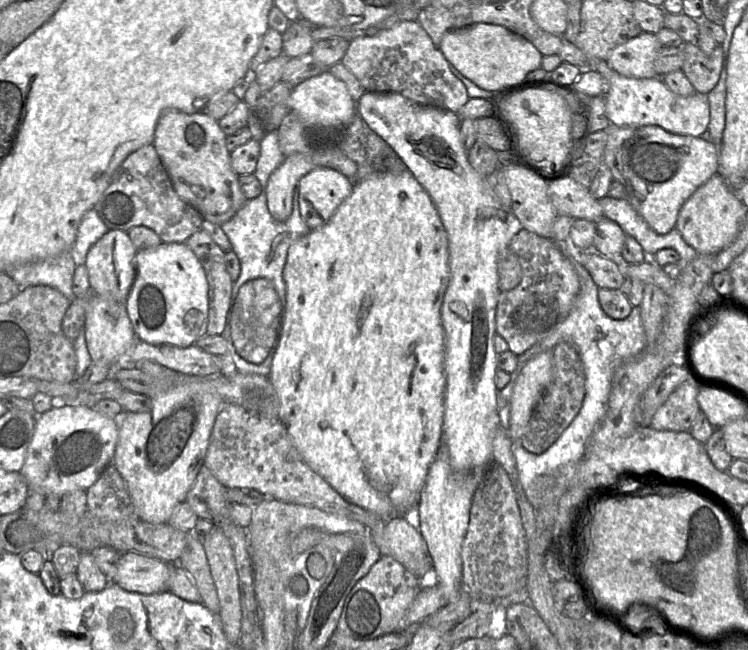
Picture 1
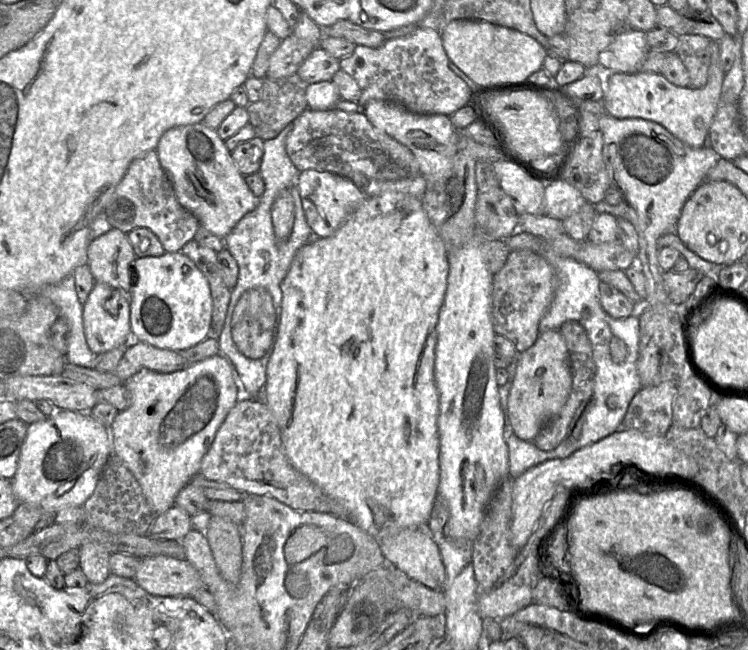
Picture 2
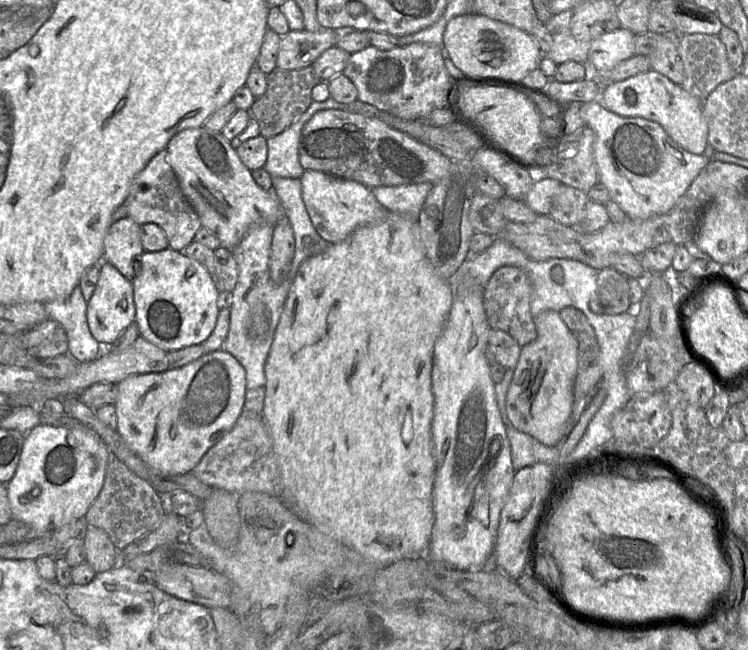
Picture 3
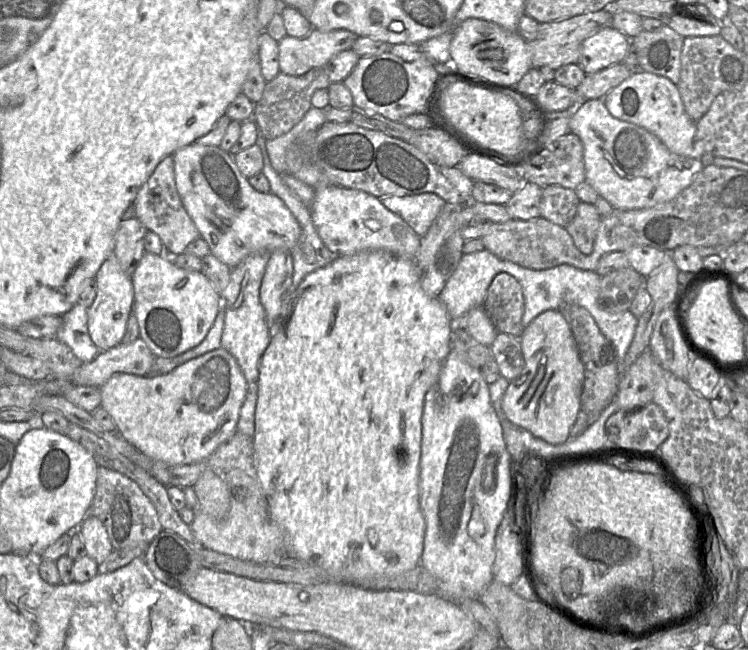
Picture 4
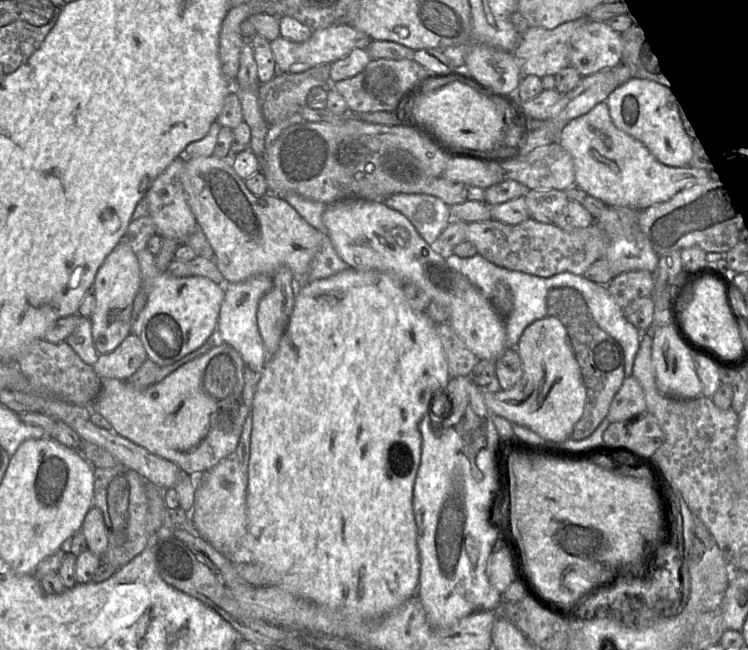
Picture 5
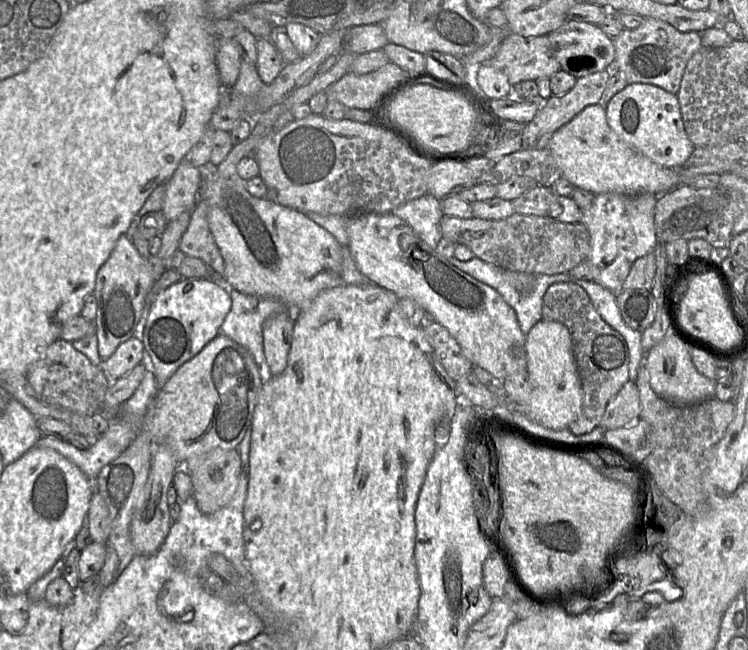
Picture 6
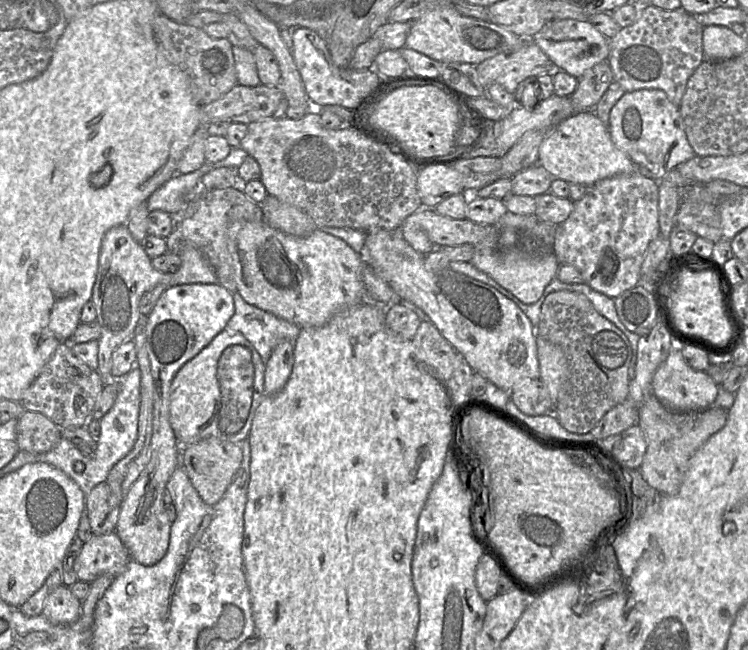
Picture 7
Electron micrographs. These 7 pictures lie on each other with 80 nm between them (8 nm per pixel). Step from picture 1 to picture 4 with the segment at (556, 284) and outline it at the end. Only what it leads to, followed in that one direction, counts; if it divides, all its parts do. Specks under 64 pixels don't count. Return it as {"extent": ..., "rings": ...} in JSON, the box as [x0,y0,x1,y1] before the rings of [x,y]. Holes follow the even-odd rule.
{"extent":[482,273,524,337],"rings":[[[498,273],[492,280],[482,308],[498,332],[520,337],[524,326],[524,297],[520,283],[510,274]]]}

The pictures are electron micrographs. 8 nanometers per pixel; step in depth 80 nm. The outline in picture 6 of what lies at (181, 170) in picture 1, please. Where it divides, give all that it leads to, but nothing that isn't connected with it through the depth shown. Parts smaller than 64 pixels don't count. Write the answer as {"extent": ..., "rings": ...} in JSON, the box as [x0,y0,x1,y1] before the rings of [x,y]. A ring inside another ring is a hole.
{"extent":[198,162,344,310],"rings":[[[209,162],[200,171],[198,198],[209,207],[209,229],[224,261],[221,278],[224,285],[247,295],[273,297],[300,310],[321,292],[344,284],[341,277],[342,246],[328,231],[303,212],[283,206],[269,197],[252,196],[238,175],[225,178]]]}

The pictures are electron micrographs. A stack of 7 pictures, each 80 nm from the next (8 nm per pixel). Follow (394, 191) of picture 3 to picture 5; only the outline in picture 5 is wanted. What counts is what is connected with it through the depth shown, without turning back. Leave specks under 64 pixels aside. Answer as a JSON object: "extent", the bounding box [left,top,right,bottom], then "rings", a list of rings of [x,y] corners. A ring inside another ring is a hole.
{"extent":[384,193,451,246],"rings":[[[397,193],[385,198],[384,203],[407,217],[431,246],[451,221],[450,206],[430,194]]]}

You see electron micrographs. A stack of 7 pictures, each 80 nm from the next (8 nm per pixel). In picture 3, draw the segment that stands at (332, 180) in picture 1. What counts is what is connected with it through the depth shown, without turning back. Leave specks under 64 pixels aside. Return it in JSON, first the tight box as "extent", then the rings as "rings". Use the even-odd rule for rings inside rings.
{"extent":[300,170,387,244],"rings":[[[305,170],[300,178],[302,198],[313,227],[328,244],[346,239],[357,228],[387,217],[384,208],[367,186],[315,170]]]}

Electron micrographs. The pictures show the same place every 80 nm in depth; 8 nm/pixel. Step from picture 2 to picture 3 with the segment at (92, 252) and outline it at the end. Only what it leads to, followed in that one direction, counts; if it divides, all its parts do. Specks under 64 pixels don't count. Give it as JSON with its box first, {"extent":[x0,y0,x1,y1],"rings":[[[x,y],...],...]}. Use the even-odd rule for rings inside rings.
{"extent":[103,217,144,281],"rings":[[[128,217],[113,222],[105,235],[103,248],[103,261],[112,264],[126,279],[132,281],[144,251],[140,226]]]}

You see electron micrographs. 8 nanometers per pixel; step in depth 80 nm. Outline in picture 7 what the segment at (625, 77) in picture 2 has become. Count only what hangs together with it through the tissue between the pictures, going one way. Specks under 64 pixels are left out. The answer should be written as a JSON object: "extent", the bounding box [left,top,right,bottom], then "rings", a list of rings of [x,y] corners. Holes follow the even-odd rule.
{"extent":[609,89,696,180],"rings":[[[659,89],[625,92],[610,112],[609,131],[613,143],[654,180],[692,159],[696,154],[685,131],[680,107]]]}

